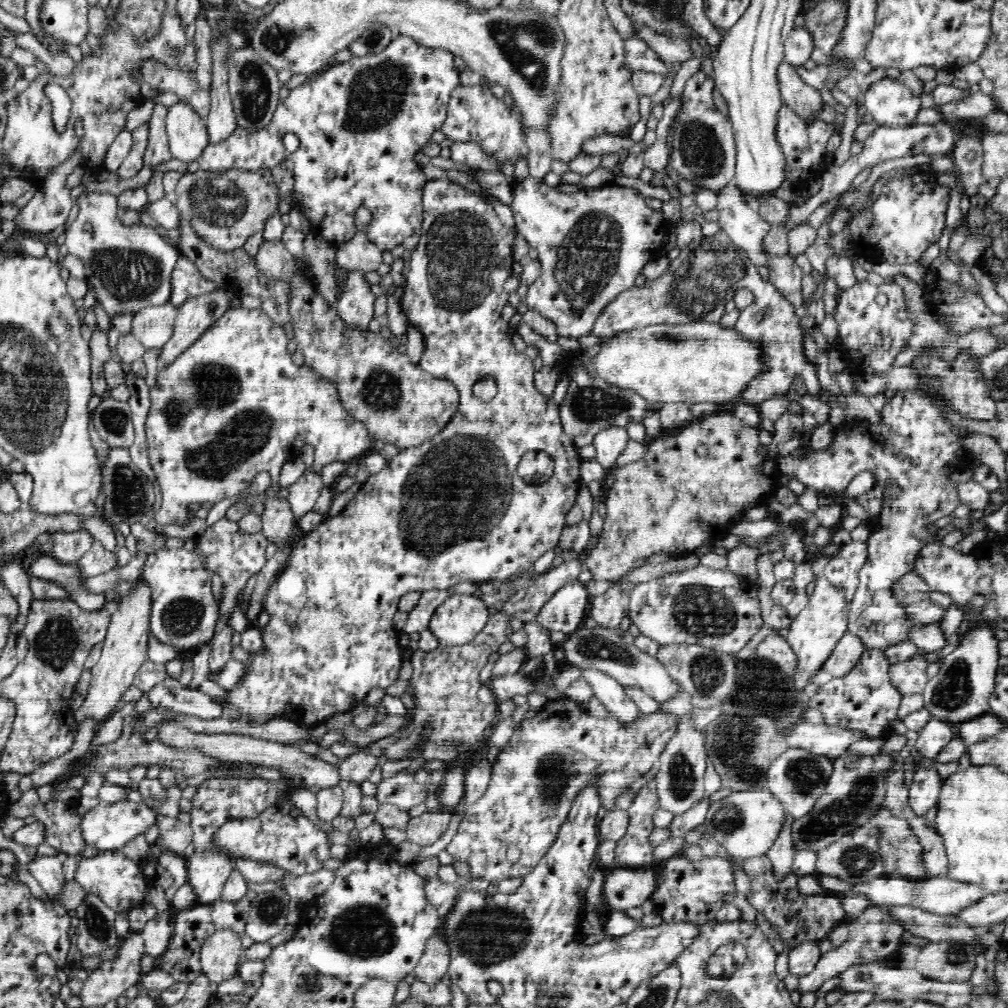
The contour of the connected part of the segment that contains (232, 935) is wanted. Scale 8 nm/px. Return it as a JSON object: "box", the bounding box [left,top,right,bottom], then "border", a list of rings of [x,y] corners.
{"box":[201,928,243,985],"border":[[[230,928],[218,930],[202,944],[201,972],[210,979],[210,983],[221,985],[236,976],[238,962],[243,956],[240,934]]]}

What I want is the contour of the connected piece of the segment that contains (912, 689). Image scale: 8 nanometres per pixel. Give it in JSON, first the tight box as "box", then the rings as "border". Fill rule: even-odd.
{"box":[889,655,929,695],"border":[[[922,655],[889,665],[891,685],[902,695],[923,694],[929,681],[926,675],[927,666],[928,663]]]}

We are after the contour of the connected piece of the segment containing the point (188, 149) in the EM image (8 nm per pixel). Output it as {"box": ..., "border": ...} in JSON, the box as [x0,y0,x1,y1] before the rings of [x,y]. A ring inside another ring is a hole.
{"box":[165,102,209,164],"border":[[[178,102],[178,104],[174,104],[174,106],[168,108],[168,113],[166,113],[165,117],[165,127],[171,156],[174,159],[182,161],[184,164],[198,161],[202,151],[209,145],[207,119],[202,118],[196,113],[187,102]]]}

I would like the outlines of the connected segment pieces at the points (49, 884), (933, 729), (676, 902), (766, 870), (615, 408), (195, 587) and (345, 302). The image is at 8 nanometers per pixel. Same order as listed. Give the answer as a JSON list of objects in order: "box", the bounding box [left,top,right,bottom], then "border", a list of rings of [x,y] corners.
[{"box":[27,855,66,900],"border":[[[61,855],[37,856],[27,864],[29,872],[42,886],[50,900],[56,899],[66,880],[62,870],[62,858]]]},{"box":[913,718,956,765],"border":[[[928,718],[928,722],[919,730],[919,736],[913,745],[928,765],[942,752],[948,742],[955,737],[956,727],[944,720]]]},{"box":[650,855,736,926],"border":[[[674,855],[672,858],[663,860],[658,868],[657,886],[650,899],[654,903],[654,910],[662,917],[664,923],[690,922],[700,926],[708,921],[716,921],[717,912],[728,903],[734,902],[736,896],[734,886],[734,871],[730,861],[720,856],[708,857],[696,863],[692,863],[686,855]]]},{"box":[741,854,850,948],"border":[[[765,854],[754,856],[741,862],[742,869],[751,878],[751,895],[748,902],[770,921],[779,931],[784,946],[794,948],[804,941],[820,942],[828,938],[829,933],[837,924],[850,920],[842,908],[842,896],[836,893],[816,893],[807,899],[800,897],[798,878],[793,870],[779,883],[772,875],[772,863]]]},{"box":[558,362,661,447],"border":[[[576,362],[573,368],[575,368],[574,375],[571,377],[567,393],[558,410],[563,431],[576,447],[593,444],[594,436],[602,428],[610,428],[611,425],[626,427],[632,420],[643,422],[650,408],[655,410],[661,408],[661,403],[646,400],[634,390],[618,388],[598,375],[590,376],[589,372],[585,372],[585,368],[581,366],[581,362]]]},{"box":[142,548,220,655],"border":[[[184,548],[152,550],[142,578],[153,586],[149,630],[159,643],[174,647],[180,654],[191,655],[198,645],[211,641],[220,620],[220,607],[212,595],[211,576],[198,554]]]},{"box":[336,270,374,331],"border":[[[353,270],[348,271],[348,279],[340,298],[336,302],[336,309],[338,316],[346,323],[348,328],[356,328],[360,331],[366,331],[369,322],[374,319],[374,294],[370,289],[371,285],[366,281],[364,273],[362,271]]]}]

